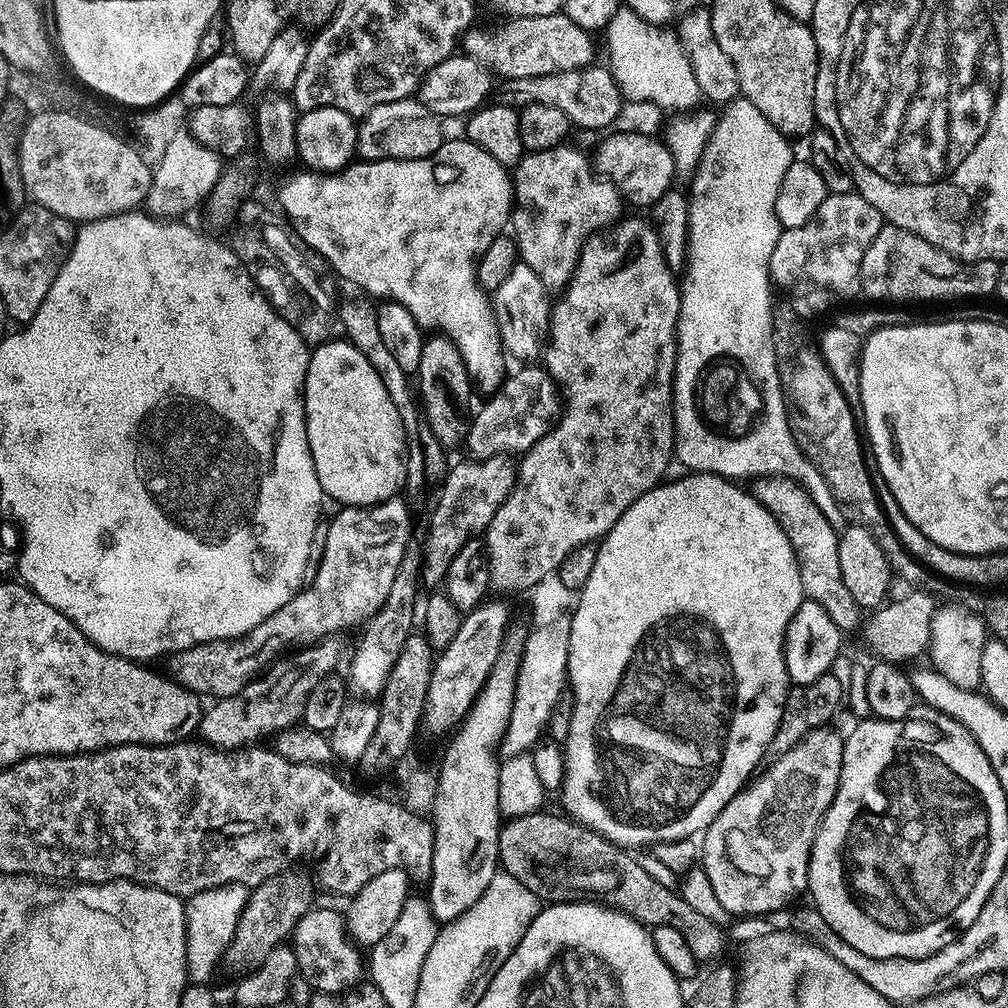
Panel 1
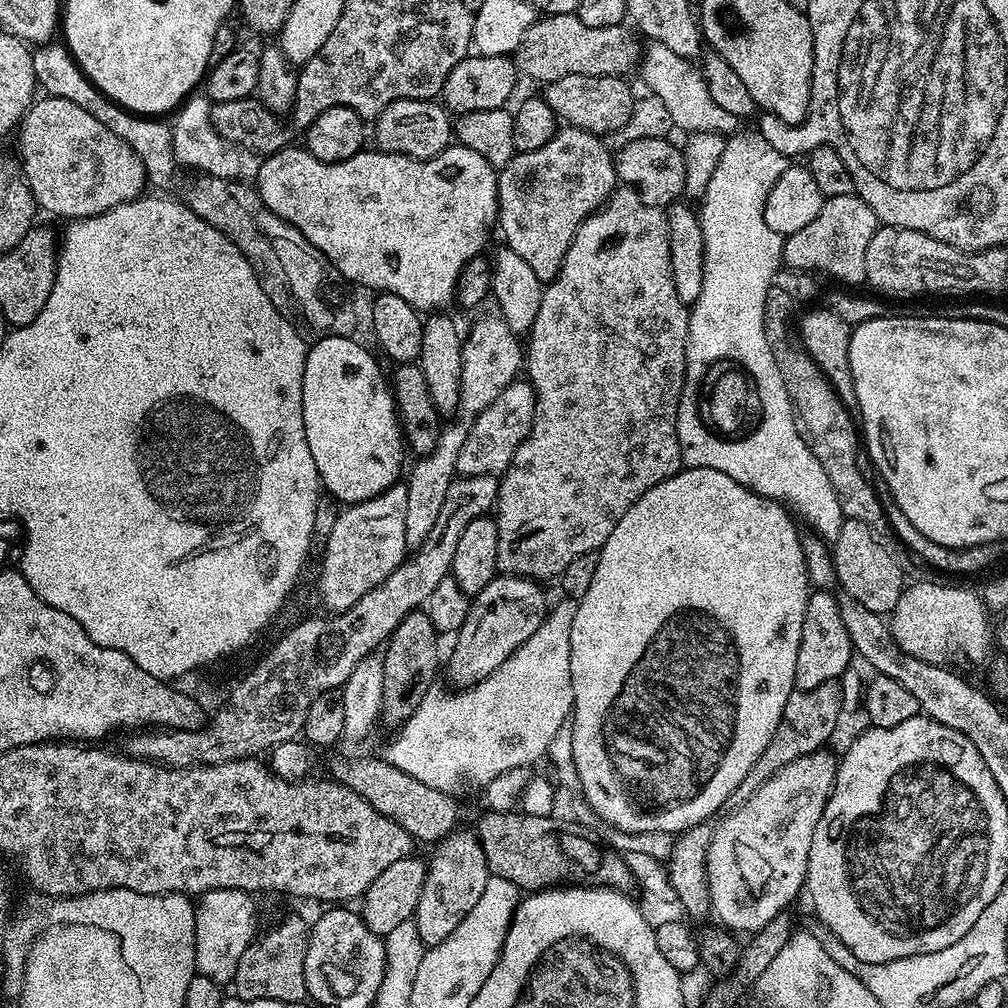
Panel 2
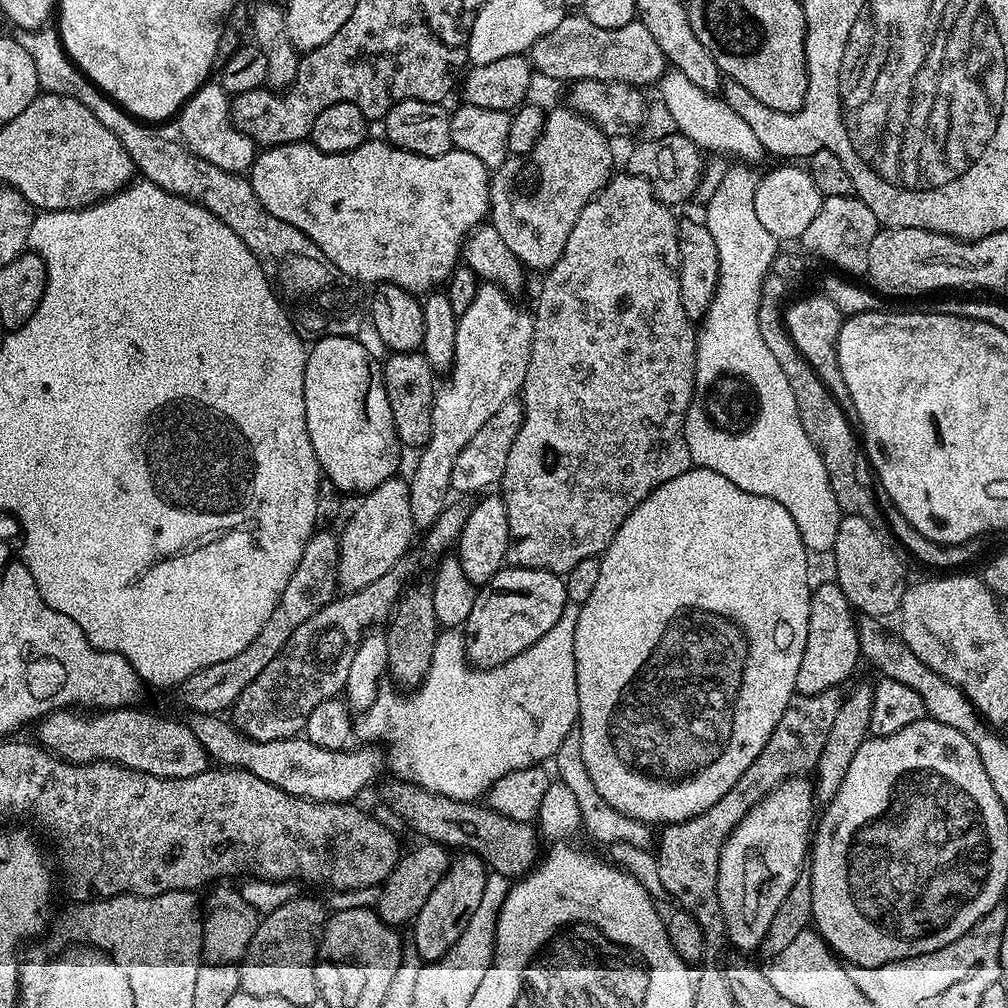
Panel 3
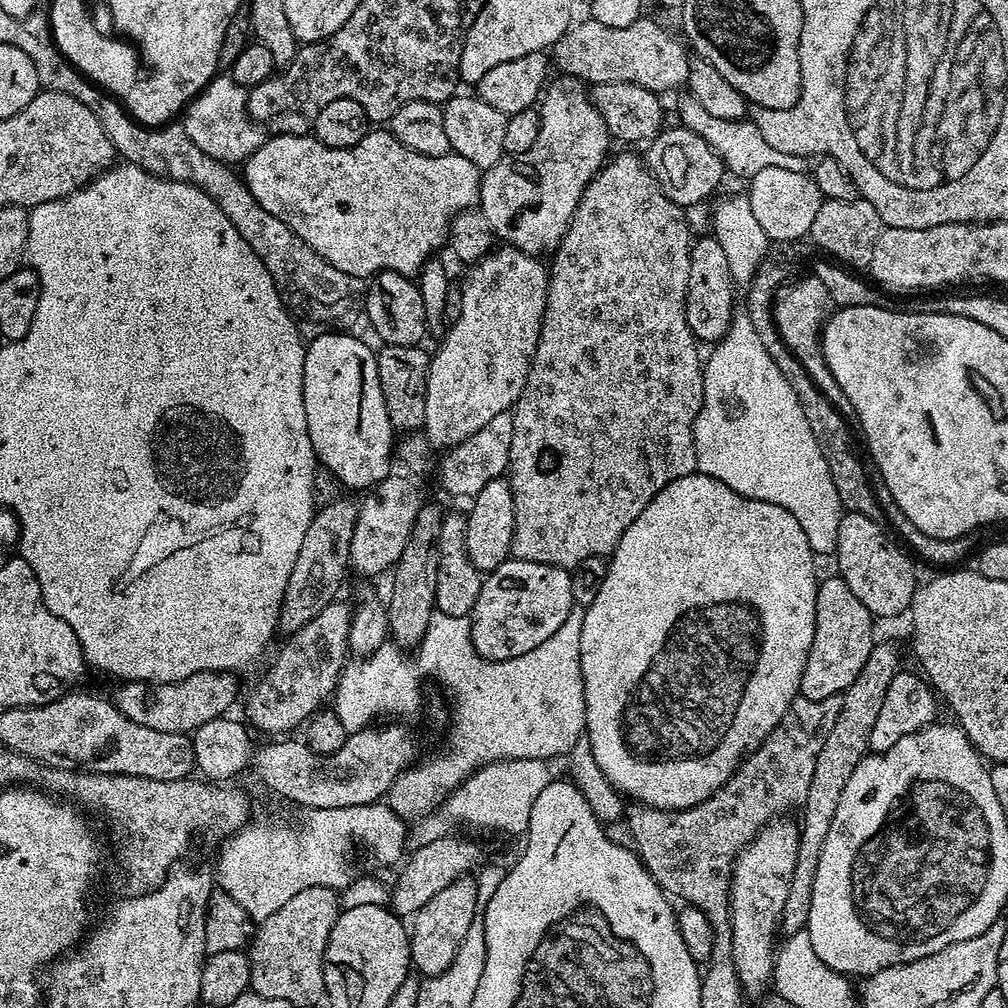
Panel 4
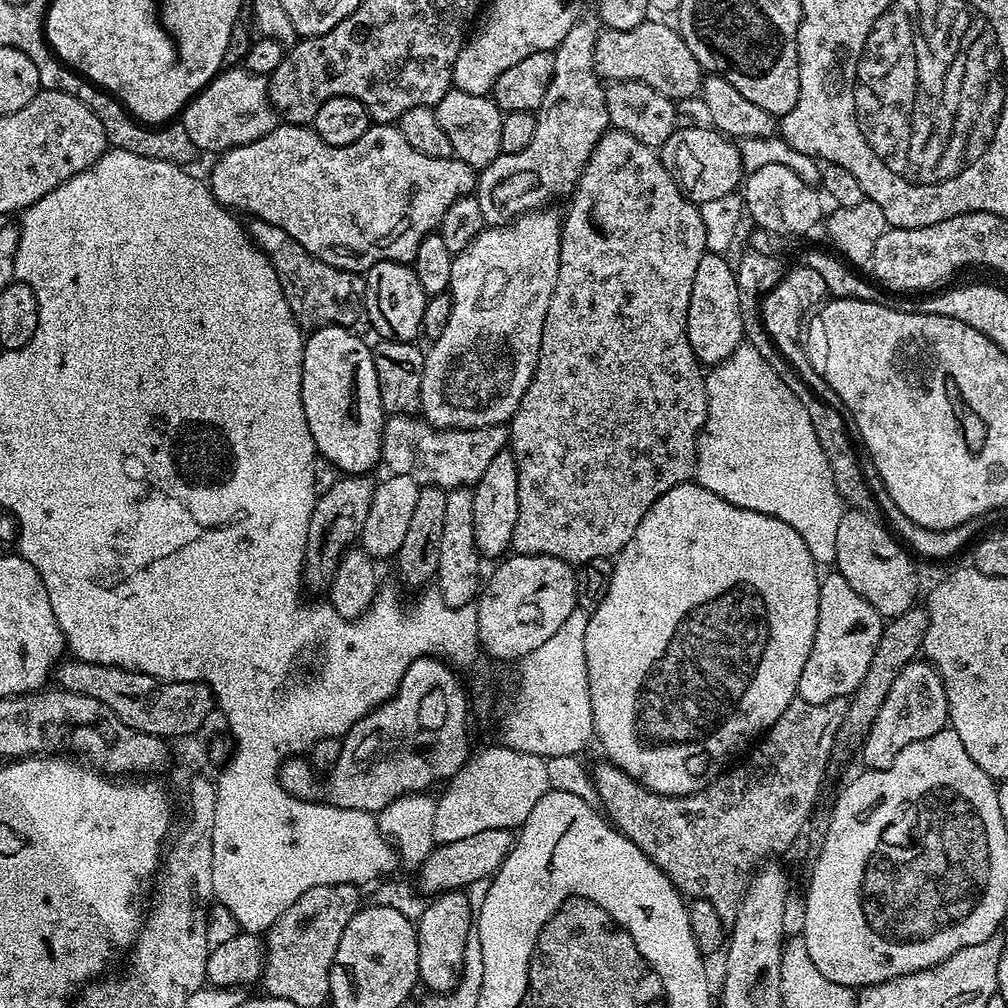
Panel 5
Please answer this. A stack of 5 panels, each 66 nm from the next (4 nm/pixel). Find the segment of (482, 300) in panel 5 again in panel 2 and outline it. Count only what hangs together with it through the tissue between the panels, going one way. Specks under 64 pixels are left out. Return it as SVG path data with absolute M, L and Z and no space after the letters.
M496 314L482 317L469 332L467 329L463 342L460 406L458 415L452 418L457 418L457 420L452 420L449 424L447 421L437 431L434 450L430 450L430 454L419 457L415 461L416 465L412 469L409 467L406 472L408 486L406 490L408 499L406 502L406 542L409 553L418 551L424 539L428 537L428 532L434 527L434 522L442 510L442 502L446 502L446 490L450 490L453 480L457 479L456 463L459 450L466 442L469 425L510 386L512 381L521 375L522 365L526 360L521 337L512 332L510 326L506 326L504 319Z

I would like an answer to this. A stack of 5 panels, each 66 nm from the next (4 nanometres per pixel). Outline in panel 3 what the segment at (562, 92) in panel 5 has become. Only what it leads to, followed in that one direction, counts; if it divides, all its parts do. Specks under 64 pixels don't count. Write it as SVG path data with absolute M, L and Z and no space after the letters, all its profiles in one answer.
M567 106L549 111L544 118L542 138L538 138L538 146L521 156L509 155L502 167L491 173L488 185L488 210L490 222L502 242L510 246L510 254L518 258L525 269L532 268L539 274L547 273L562 258L562 250L566 250L566 238L570 238L570 230L574 230L574 222L578 222L578 214L605 188L614 175L612 169L613 141L594 122L579 116L575 110Z

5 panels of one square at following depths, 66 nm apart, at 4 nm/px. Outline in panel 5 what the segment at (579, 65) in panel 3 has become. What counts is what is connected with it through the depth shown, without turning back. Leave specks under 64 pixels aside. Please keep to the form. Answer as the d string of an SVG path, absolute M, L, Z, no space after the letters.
M649 18L634 26L634 30L604 28L594 42L594 66L601 81L637 80L646 86L654 86L658 94L674 102L695 97L700 90L702 69L690 54L690 46L675 27Z

